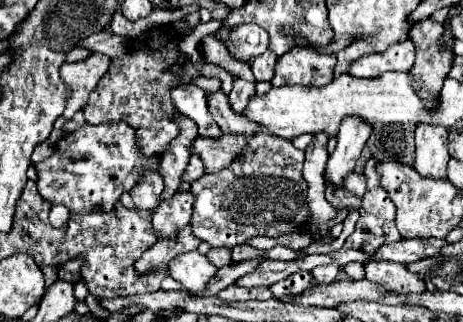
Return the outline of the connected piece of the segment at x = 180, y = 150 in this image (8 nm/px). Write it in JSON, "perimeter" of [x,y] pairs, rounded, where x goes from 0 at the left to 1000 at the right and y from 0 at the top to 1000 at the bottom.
{"perimeter":[[[380,351],[380,388],[389,388],[389,413],[380,419],[380,438],[367,450],[367,463],[354,469],[346,512],[346,543],[354,556],[350,618],[367,618],[384,593],[389,543],[397,537],[410,494],[406,463],[423,432],[423,388],[415,388],[415,376],[406,376],[393,351]]]}

